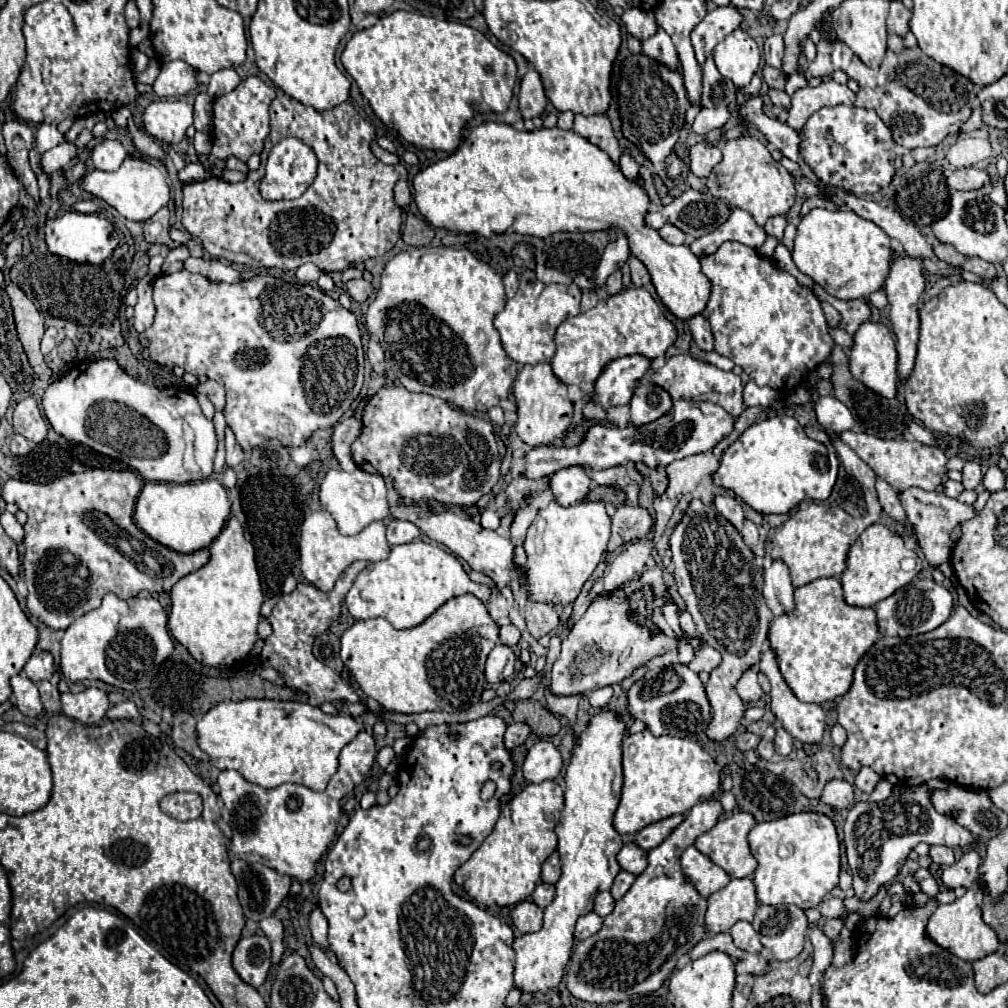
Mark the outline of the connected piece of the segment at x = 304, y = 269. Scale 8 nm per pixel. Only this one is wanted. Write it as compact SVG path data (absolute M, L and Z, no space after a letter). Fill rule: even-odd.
M305 263L305 265L301 265L301 267L297 269L297 279L299 279L299 283L313 283L313 281L319 279L319 275L321 275L321 269L315 267L313 263Z

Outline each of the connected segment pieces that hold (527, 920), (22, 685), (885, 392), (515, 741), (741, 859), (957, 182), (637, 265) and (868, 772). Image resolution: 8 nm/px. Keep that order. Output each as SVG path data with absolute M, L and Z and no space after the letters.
M521 901L511 913L511 919L519 933L533 933L539 931L543 925L543 909L537 907L533 901Z
M23 673L11 677L11 687L12 695L10 700L23 715L37 717L43 711L37 685L29 677L25 677Z
M865 321L859 331L853 335L853 347L849 351L849 363L851 373L857 381L861 381L865 387L875 391L877 395L883 395L887 399L897 397L897 349L895 349L895 337L893 333L883 325L875 321Z
M511 723L511 725L507 725L507 731L505 731L505 745L509 749L513 749L517 745L523 745L529 735L531 735L529 725L525 725L525 723Z
M737 811L717 821L717 825L697 837L695 847L713 859L719 867L729 871L731 877L751 877L757 869L757 859L751 853L747 835L755 827L755 817L745 811Z
M975 167L953 171L953 173L947 177L947 185L949 185L949 189L953 189L953 191L981 189L981 187L987 187L987 185L991 185L991 183L993 183L993 177L991 177L987 171L975 169Z
M629 257L629 267L631 267L631 281L635 287L645 287L651 283L651 277L649 277L649 271L647 267L635 259L635 257Z
M863 767L855 777L855 787L865 793L871 793L873 787L877 785L877 781L879 781L879 775L871 767Z

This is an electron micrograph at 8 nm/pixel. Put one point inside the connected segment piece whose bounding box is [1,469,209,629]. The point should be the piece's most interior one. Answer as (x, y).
(81, 542)

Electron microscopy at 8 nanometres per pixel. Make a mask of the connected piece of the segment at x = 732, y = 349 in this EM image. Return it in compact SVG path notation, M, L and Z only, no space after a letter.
M725 241L713 255L701 259L701 269L711 281L711 297L703 315L711 323L715 351L733 359L743 371L757 383L777 391L791 391L805 381L805 377L821 365L833 349L833 337L827 331L827 321L821 309L821 301L809 287L797 283L793 275L779 269L769 257L757 249L737 241Z

